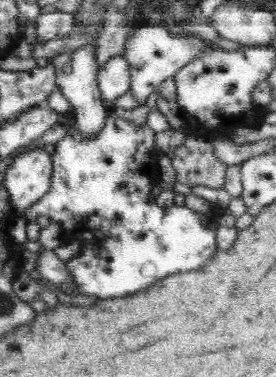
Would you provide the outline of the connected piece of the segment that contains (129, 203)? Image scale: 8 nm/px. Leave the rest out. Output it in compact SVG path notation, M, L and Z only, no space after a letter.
M120 118L118 121L106 121L102 127L100 133L96 133L94 137L85 137L80 133L76 127L70 127L67 129L65 137L60 139L55 144L55 152L52 154L52 167L53 174L51 179L51 186L48 193L42 196L38 203L32 205L26 213L24 213L25 219L35 219L39 215L47 215L50 221L58 224L58 227L62 228L63 235L70 239L70 242L76 241L81 247L81 253L74 255L66 262L67 271L70 272L72 281L75 281L76 289L72 291L71 296L73 298L79 298L79 296L96 295L100 299L110 299L110 297L122 297L122 295L130 295L130 293L138 293L138 291L144 291L148 289L150 285L154 285L158 279L162 279L162 275L170 275L170 273L178 273L178 271L194 271L194 269L200 269L202 265L206 265L206 261L210 261L210 257L214 257L216 253L216 221L212 217L212 213L206 212L205 215L202 212L194 211L185 206L179 207L175 203L170 206L170 217L168 217L168 211L164 211L164 208L160 209L155 199L150 199L150 189L152 189L152 179L146 175L144 171L144 157L148 153L154 153L155 149L155 131L148 127L142 129L142 127L136 127L132 123L126 123L126 120Z

